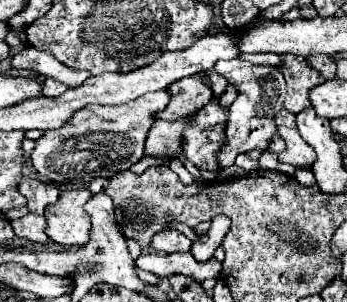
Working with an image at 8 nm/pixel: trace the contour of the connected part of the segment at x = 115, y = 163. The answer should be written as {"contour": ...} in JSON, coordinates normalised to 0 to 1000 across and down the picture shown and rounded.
{"contour":[[[481,298],[418,311],[349,351],[239,351],[176,424],[124,437],[89,510],[95,556],[170,616],[239,623],[251,623],[268,589],[320,589],[372,563],[418,517],[418,464],[441,411],[441,377],[470,364],[470,351],[481,351]]]}

